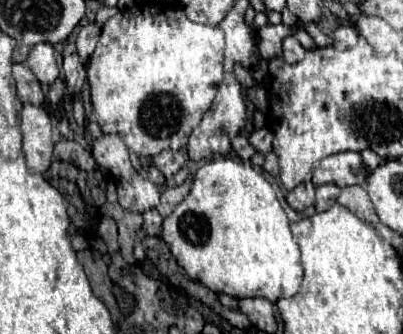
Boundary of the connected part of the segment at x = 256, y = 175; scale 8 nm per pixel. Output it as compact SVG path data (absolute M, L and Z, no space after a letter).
M219 157L207 161L193 177L189 195L164 219L161 239L169 245L177 263L185 273L215 293L233 297L267 297L275 303L279 297L293 297L301 289L303 267L301 251L293 241L290 225L302 218L291 207L281 207L278 184L270 182L262 171L245 165L237 157Z

